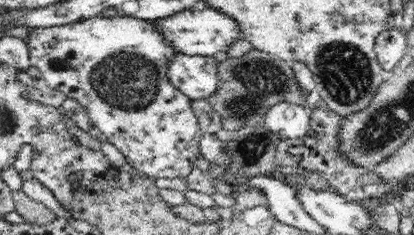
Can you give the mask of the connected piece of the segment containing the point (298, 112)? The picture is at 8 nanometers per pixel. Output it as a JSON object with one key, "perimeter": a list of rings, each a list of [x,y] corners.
{"perimeter":[[[285,101],[268,108],[262,126],[269,132],[281,130],[283,134],[287,134],[285,138],[297,138],[308,131],[309,124],[310,114],[307,107]]]}

